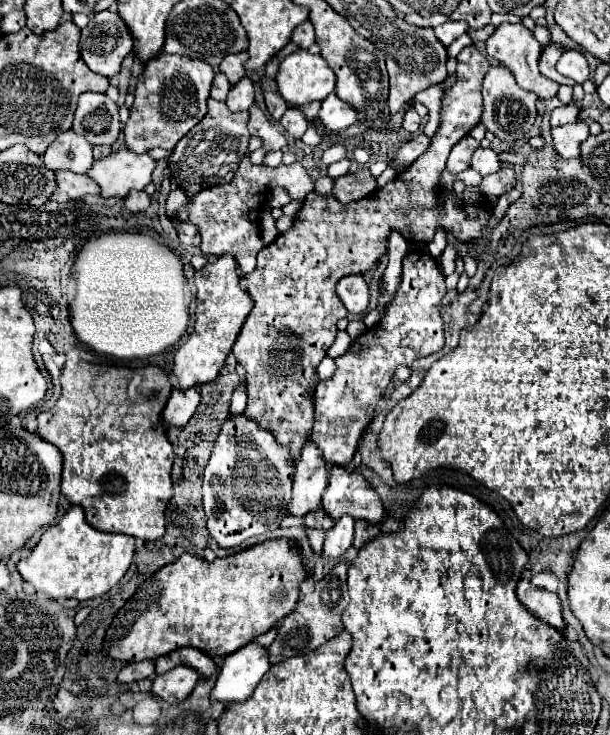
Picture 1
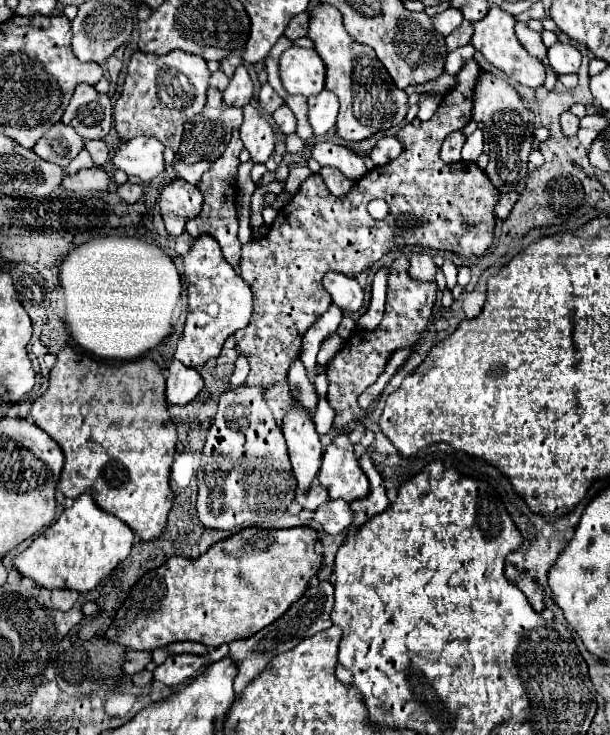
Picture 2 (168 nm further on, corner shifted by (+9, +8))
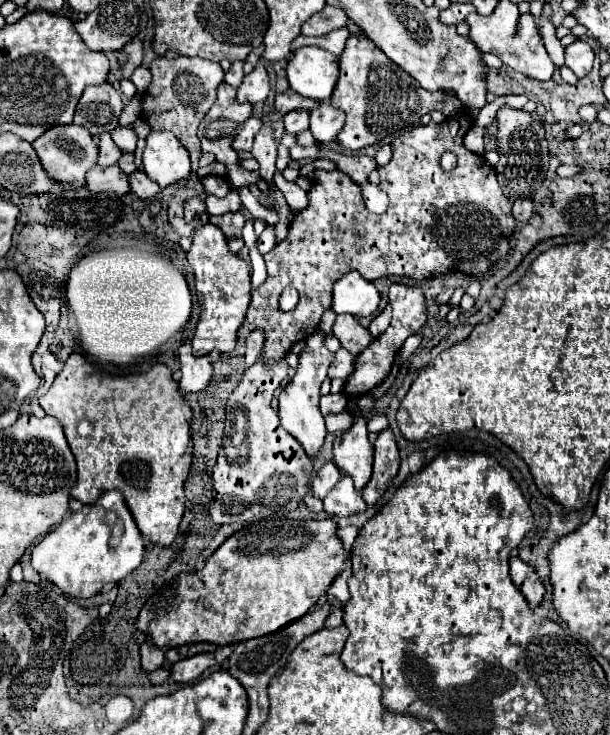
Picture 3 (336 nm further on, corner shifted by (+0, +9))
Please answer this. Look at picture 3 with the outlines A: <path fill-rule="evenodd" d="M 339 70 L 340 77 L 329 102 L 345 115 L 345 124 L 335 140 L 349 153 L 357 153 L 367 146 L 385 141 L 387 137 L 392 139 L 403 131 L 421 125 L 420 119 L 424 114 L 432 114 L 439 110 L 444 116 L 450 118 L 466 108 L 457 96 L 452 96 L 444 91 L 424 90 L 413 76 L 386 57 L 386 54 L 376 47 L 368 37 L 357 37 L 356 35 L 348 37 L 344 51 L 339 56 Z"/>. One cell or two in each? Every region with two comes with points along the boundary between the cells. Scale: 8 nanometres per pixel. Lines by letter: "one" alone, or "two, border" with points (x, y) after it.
A: one

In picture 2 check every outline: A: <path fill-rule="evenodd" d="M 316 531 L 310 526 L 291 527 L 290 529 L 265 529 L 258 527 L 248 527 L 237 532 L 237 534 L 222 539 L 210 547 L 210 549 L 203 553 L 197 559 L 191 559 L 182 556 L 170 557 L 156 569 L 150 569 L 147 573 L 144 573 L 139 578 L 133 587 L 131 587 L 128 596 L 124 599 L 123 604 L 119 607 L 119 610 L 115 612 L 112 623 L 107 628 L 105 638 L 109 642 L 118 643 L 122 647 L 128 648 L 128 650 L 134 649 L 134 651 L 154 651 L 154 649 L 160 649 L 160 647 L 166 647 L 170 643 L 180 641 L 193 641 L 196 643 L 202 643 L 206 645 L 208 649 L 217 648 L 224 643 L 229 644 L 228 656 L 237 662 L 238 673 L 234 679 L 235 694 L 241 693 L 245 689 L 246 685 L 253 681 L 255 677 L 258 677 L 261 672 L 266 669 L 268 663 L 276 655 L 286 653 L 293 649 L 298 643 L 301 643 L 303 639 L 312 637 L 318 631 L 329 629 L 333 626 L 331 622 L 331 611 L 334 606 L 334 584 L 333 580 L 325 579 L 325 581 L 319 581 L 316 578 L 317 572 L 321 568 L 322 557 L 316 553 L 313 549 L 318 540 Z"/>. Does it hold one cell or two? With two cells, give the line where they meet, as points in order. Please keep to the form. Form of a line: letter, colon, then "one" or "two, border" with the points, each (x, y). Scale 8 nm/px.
A: two, border (315, 578), (307, 584), (300, 597), (275, 620), (249, 636), (236, 638), (227, 643)

